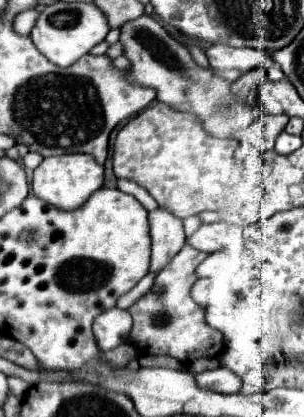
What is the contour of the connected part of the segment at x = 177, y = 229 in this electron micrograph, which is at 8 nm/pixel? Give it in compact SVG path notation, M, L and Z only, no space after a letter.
M155 208L155 212L149 212L149 226L153 240L151 272L159 272L175 256L175 252L183 248L187 238L183 232L183 220L165 208Z

